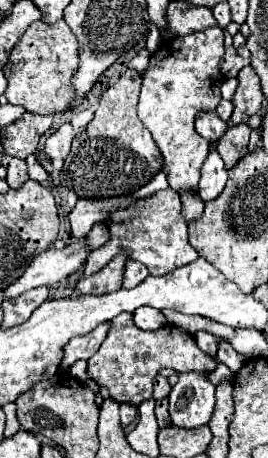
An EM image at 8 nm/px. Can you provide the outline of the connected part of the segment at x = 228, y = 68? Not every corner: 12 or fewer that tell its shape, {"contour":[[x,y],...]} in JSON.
{"contour":[[225,33],[221,73],[237,77],[249,59],[237,55],[233,37]]}

